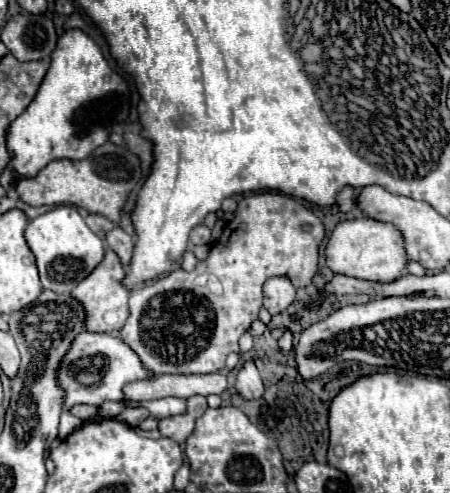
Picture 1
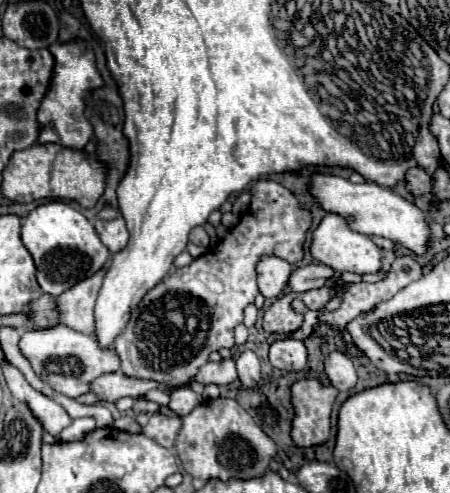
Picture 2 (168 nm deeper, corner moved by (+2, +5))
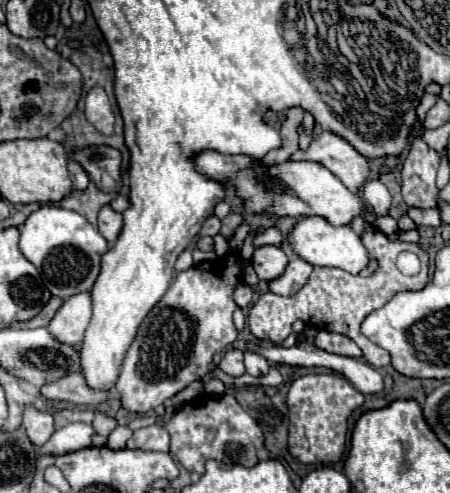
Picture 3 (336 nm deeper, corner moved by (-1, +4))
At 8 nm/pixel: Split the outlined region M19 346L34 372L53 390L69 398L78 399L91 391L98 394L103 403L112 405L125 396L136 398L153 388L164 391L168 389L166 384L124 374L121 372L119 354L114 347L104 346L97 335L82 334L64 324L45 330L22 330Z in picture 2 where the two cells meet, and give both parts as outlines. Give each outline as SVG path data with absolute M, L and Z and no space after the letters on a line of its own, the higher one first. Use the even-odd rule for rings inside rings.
M64 324L45 330L22 330L19 346L34 372L53 390L69 398L88 394L96 378L121 371L121 360L114 347L104 346L97 335L82 334Z
M118 371L116 373L104 374L92 382L91 392L98 394L103 403L112 405L121 398L142 396L153 390L153 388L166 391L166 384L155 382L151 379L133 378Z

